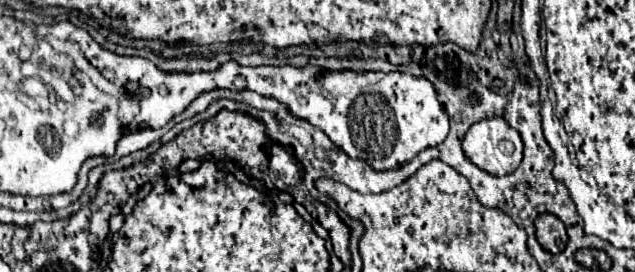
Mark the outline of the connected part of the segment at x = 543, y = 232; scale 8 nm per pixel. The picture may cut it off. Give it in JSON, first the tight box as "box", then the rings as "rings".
{"box":[535,214,567,254],"rings":[[[539,214],[535,218],[535,230],[537,230],[537,242],[551,254],[557,254],[567,246],[567,232],[557,216]]]}

